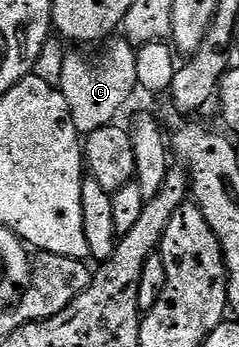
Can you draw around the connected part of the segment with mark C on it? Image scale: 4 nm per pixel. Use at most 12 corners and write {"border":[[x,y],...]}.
{"border":[[136,49],[67,55],[57,86],[78,134],[112,125],[138,86]]}

